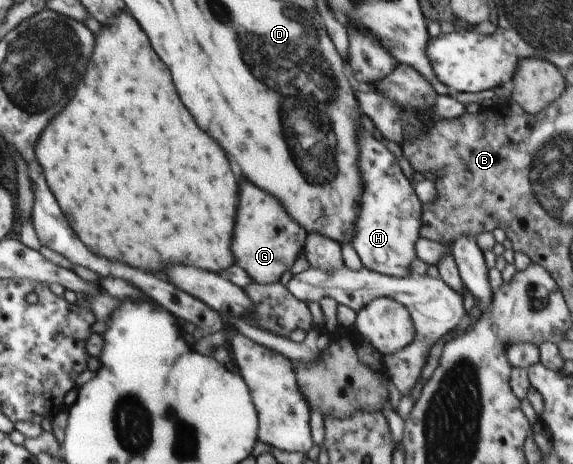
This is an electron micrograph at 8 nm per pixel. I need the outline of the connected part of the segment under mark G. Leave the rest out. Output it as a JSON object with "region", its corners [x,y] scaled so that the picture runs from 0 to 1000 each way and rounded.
{"region":[[[433,392],[422,397],[405,543],[410,569],[424,578],[443,608],[496,606],[515,560],[529,547],[534,515],[536,500],[503,457],[496,457],[490,435]]]}

